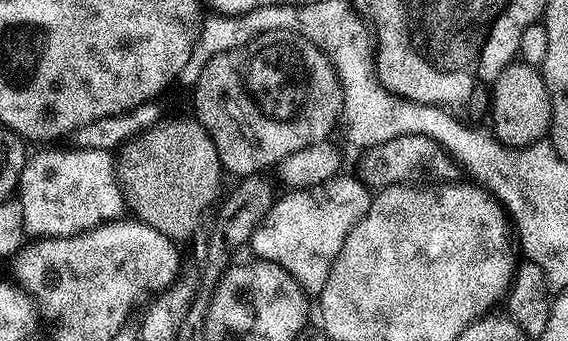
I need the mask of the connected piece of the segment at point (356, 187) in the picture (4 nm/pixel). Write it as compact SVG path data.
M341 175L313 189L293 189L285 194L277 196L272 210L254 231L250 242L253 254L259 260L281 265L305 293L319 295L346 235L366 215L373 194L356 175Z

